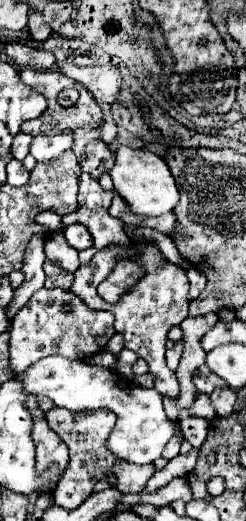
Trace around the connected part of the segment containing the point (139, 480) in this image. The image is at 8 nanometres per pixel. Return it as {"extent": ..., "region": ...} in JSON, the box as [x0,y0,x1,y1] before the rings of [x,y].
{"extent":[114,462,156,492],"region":[[[118,462],[114,466],[114,474],[118,478],[118,484],[116,488],[122,490],[122,492],[140,492],[146,482],[150,480],[150,476],[156,472],[154,464],[144,464],[144,466],[136,466],[136,464],[130,464],[130,462]]]}

